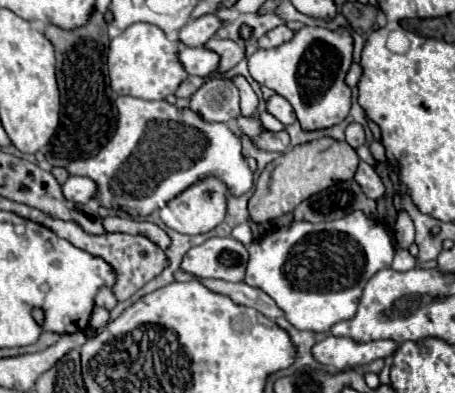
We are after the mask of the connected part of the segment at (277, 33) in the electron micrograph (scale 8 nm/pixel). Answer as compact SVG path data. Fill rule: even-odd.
M282 24L282 26L270 30L268 34L264 34L264 36L258 40L258 44L260 44L260 48L276 48L276 46L280 46L280 44L284 44L284 42L290 42L292 36L294 36L294 32L292 32L286 24Z

